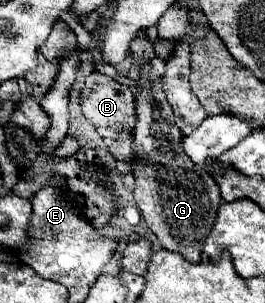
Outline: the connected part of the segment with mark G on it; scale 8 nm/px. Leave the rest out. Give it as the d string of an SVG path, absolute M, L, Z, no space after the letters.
M152 62L140 64L136 88L136 126L134 126L134 156L142 154L142 164L134 164L134 198L148 228L158 236L162 248L180 252L190 262L202 260L202 244L214 226L222 196L218 184L208 174L206 166L194 164L182 152L182 130L174 124L174 114L164 94L164 78L150 82Z

